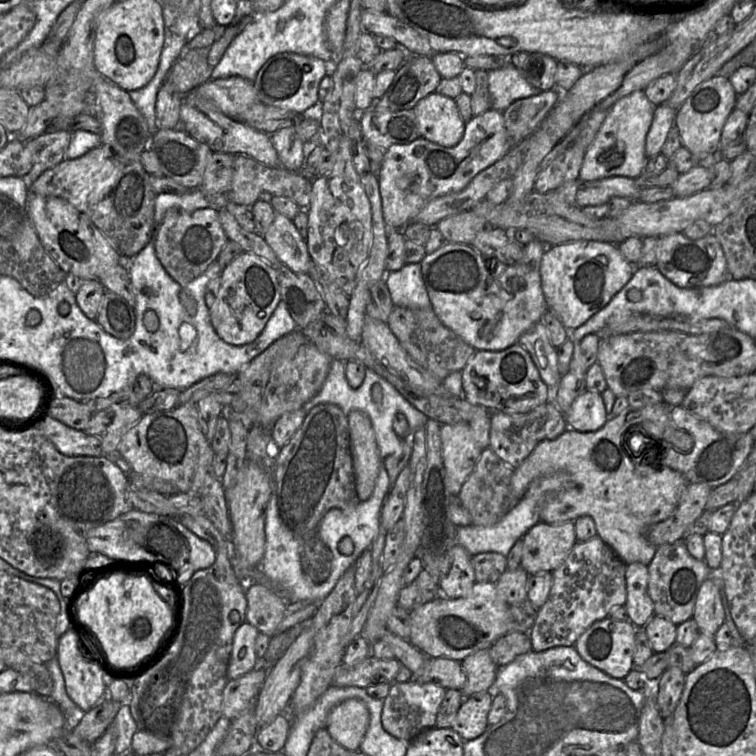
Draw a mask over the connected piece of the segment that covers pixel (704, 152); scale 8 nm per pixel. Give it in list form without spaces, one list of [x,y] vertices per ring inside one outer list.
[[[715,75],[693,90],[677,109],[675,123],[679,130],[682,147],[699,158],[706,158],[720,149],[720,138],[724,124],[736,106],[736,94],[729,77]]]

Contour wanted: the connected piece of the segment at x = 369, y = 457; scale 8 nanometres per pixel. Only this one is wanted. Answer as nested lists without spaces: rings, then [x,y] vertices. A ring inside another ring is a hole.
[[[351,410],[347,419],[356,491],[359,500],[366,501],[373,493],[381,466],[376,435],[364,412]]]

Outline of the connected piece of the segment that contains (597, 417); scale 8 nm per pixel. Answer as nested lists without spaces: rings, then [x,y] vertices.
[[[587,389],[573,401],[564,416],[568,428],[578,432],[597,431],[609,417],[601,393]]]

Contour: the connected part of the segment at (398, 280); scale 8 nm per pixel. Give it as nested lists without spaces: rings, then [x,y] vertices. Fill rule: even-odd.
[[[420,263],[406,264],[395,272],[388,272],[384,280],[394,306],[414,309],[431,308]]]

